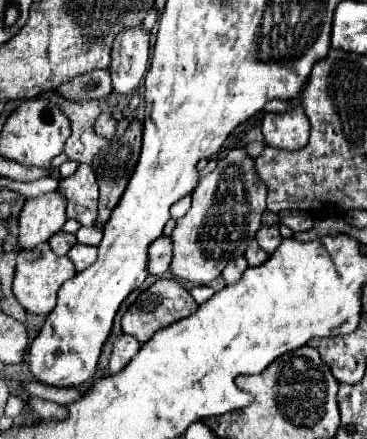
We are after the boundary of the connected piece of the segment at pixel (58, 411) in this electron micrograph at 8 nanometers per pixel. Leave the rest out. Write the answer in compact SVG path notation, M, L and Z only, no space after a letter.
M29 397L27 403L33 407L33 413L43 417L43 419L63 419L65 417L65 407L55 403L55 401L47 401L47 399L39 399L39 397Z

